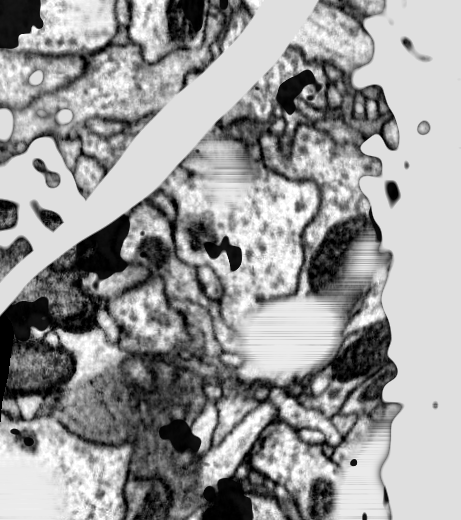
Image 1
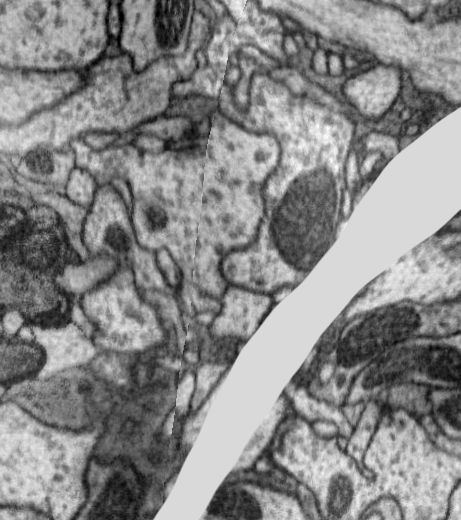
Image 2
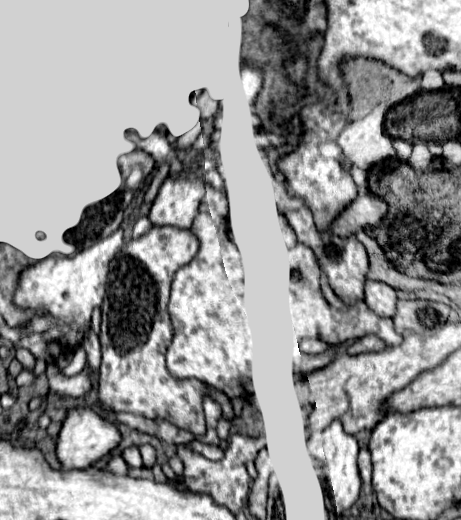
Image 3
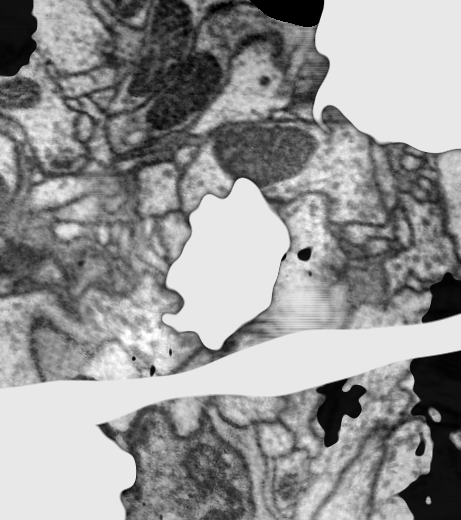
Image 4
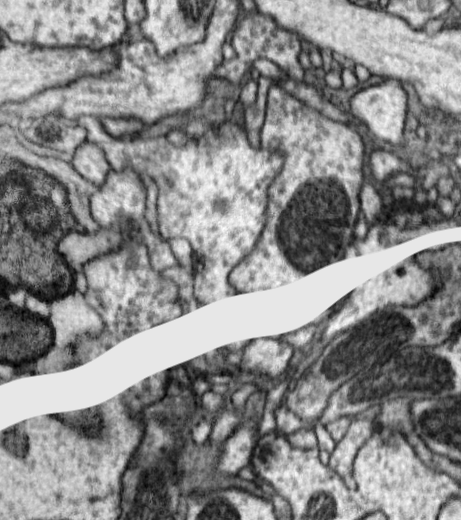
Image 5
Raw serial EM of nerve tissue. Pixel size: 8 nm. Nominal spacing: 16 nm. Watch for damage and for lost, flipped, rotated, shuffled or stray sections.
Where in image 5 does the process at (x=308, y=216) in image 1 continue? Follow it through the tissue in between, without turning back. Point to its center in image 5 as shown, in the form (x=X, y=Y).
(x=213, y=190)

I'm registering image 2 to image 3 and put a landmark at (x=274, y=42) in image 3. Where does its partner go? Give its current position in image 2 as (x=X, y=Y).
(x=145, y=457)

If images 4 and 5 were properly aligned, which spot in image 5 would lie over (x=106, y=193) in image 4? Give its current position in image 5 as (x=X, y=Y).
(x=247, y=406)

